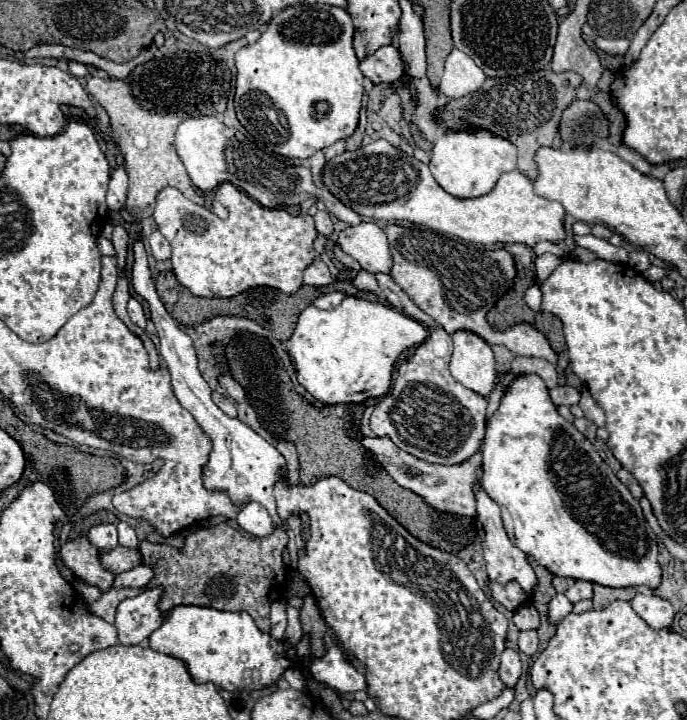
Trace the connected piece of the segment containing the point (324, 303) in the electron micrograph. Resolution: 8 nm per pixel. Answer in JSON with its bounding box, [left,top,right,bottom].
[313,291,345,309]

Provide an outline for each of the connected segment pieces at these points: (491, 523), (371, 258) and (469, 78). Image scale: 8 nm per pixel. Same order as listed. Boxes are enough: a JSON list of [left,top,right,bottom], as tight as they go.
[[473,481,529,591],[337,223,393,273],[439,49,487,97]]

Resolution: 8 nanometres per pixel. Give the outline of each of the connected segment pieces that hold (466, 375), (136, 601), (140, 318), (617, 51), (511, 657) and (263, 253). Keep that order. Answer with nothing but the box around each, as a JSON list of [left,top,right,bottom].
[[451,331,497,399],[115,585,163,645],[127,299,147,329],[595,37,629,55],[499,649,521,687],[155,183,317,297]]

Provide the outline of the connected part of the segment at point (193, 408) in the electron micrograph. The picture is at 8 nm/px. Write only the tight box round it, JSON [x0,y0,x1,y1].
[131,239,285,525]

